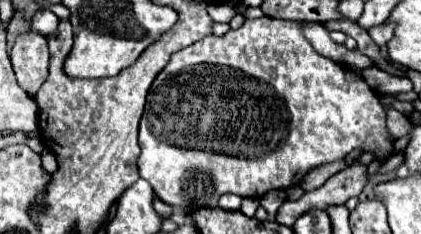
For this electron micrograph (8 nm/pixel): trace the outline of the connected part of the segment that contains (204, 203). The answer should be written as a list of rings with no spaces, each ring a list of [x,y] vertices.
[[[272,17],[246,19],[246,23],[236,31],[228,31],[222,37],[216,37],[216,35],[204,37],[204,39],[196,41],[194,45],[190,45],[190,47],[172,55],[170,63],[158,73],[158,77],[154,79],[154,83],[150,87],[146,109],[144,109],[144,115],[142,115],[142,121],[140,121],[140,135],[138,135],[138,143],[140,143],[142,151],[136,159],[140,177],[146,179],[152,185],[152,189],[154,189],[154,193],[160,201],[164,201],[168,205],[176,205],[184,211],[202,209],[202,207],[218,209],[218,199],[226,193],[260,199],[270,189],[286,189],[286,187],[298,185],[310,169],[314,169],[318,165],[324,165],[324,163],[344,159],[354,149],[360,149],[364,153],[374,153],[376,161],[386,161],[394,153],[394,141],[396,139],[388,133],[386,111],[380,105],[378,95],[374,93],[374,89],[362,77],[358,77],[356,71],[352,71],[348,67],[342,67],[342,65],[334,63],[332,59],[322,57],[320,53],[316,53],[314,47],[310,45],[310,41],[302,35],[302,25],[304,25],[304,21],[272,19]]]

